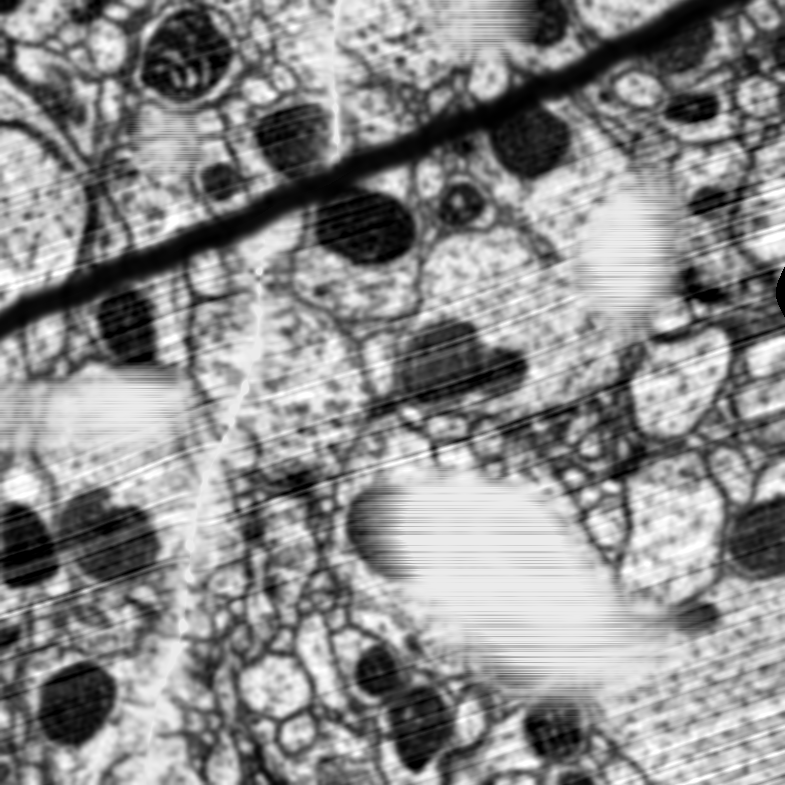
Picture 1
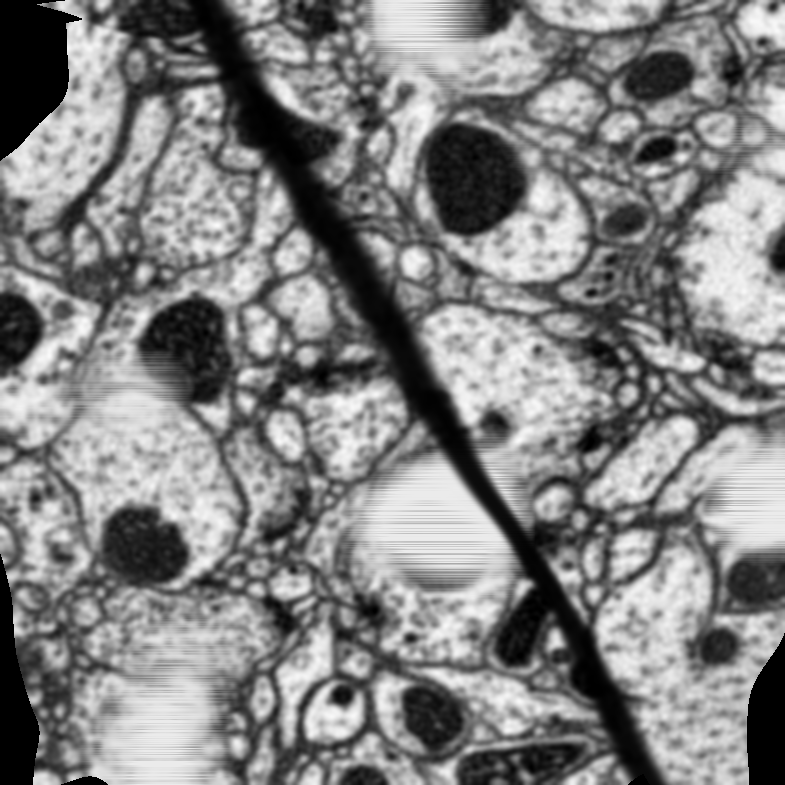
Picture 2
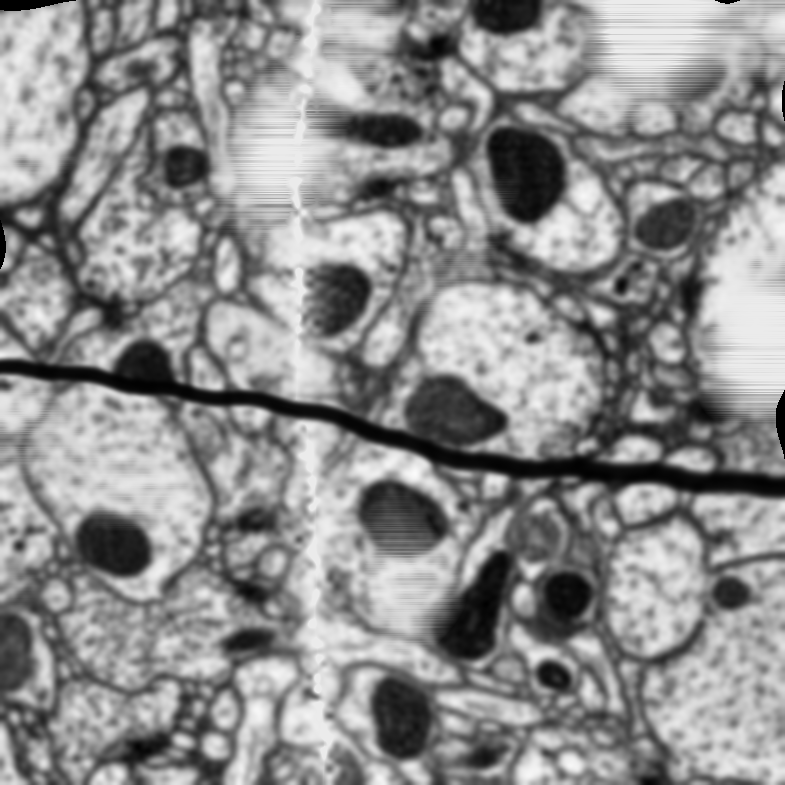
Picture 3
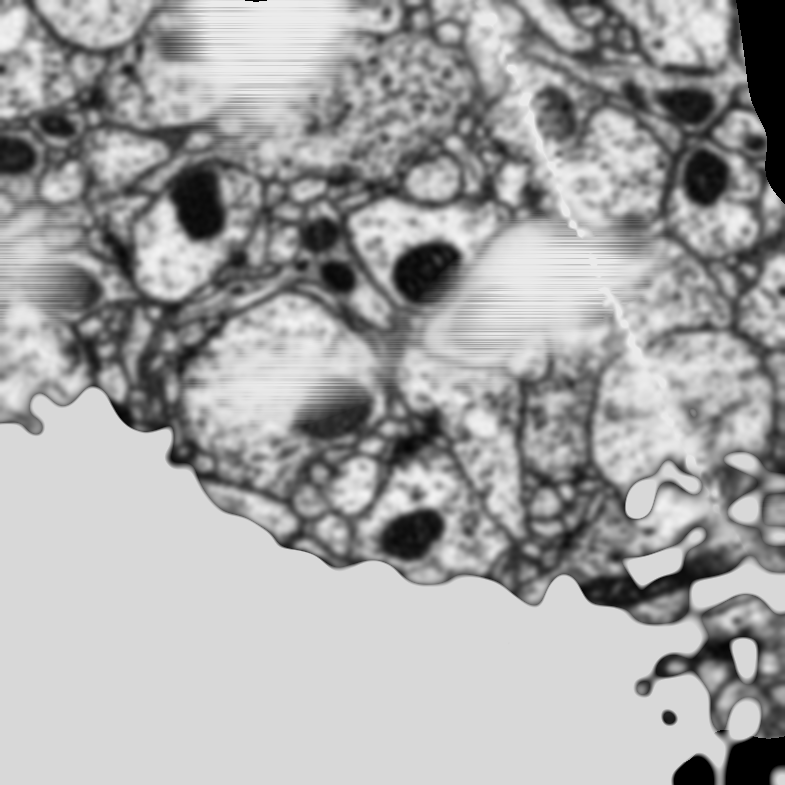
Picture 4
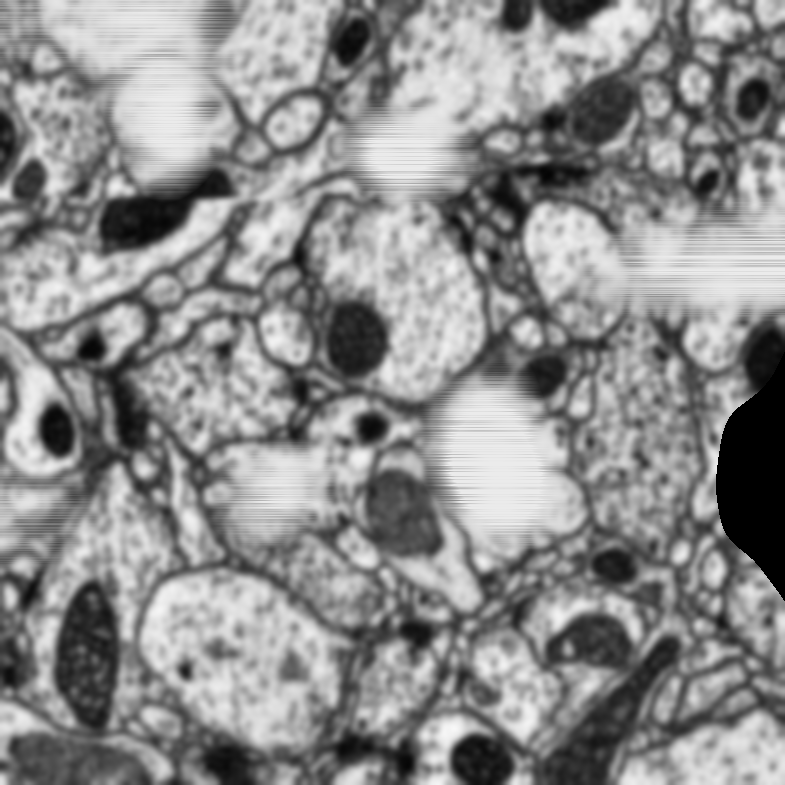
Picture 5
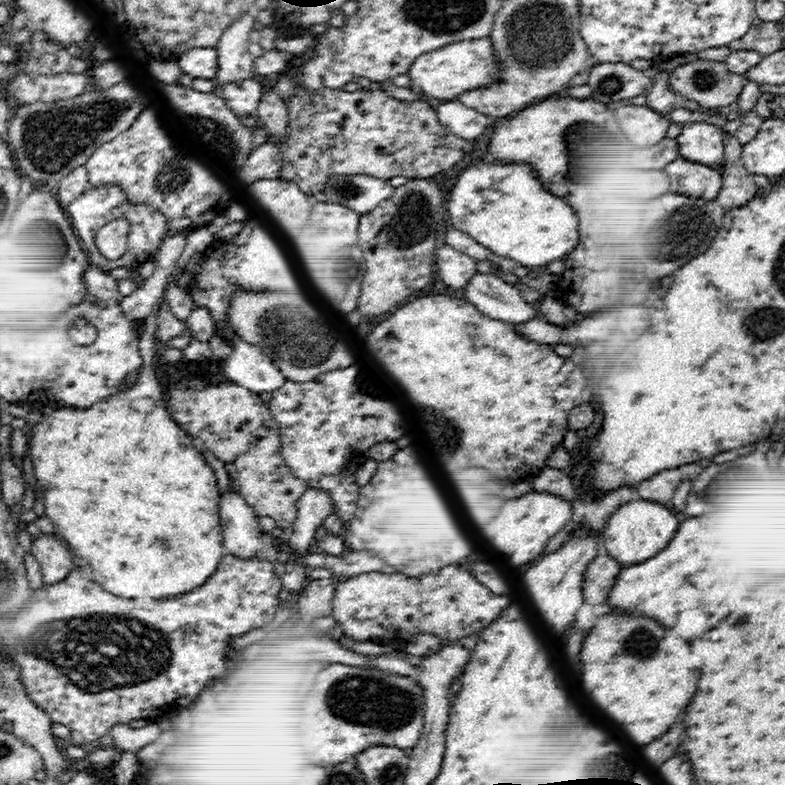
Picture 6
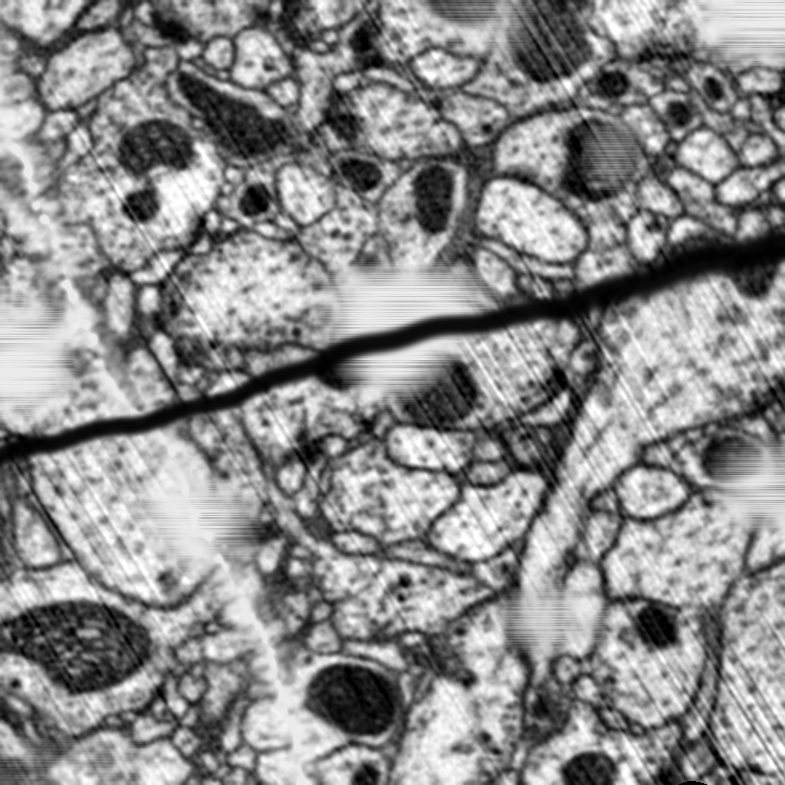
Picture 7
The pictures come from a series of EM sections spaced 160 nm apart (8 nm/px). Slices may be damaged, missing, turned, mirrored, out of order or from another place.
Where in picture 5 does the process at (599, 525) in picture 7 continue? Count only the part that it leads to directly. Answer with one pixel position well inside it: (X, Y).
(252, 149)

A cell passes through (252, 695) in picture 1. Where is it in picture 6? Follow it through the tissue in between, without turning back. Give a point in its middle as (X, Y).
(350, 709)

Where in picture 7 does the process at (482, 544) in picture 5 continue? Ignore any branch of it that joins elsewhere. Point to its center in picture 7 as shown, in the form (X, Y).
(252, 291)

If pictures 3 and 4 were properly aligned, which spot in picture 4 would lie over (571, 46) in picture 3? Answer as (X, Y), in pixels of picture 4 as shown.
(125, 94)

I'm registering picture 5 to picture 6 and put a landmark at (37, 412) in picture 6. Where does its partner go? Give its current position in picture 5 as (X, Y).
(319, 755)

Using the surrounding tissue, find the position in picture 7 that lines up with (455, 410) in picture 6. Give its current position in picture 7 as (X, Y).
(468, 356)

